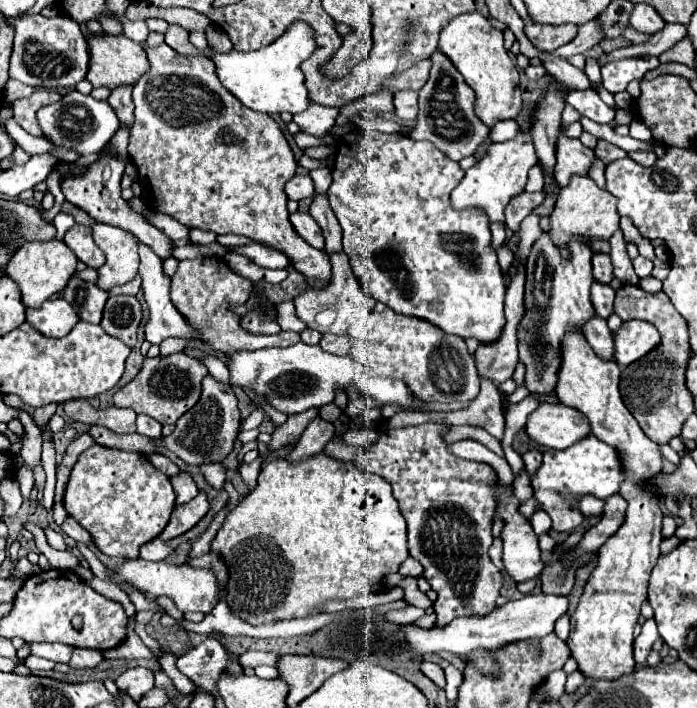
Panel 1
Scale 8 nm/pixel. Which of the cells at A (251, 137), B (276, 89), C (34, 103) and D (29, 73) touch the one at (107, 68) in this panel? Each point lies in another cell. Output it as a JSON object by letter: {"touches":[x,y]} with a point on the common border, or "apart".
{"A":{"touches":[147,65]},"B":"apart","C":"apart","D":{"touches":[89,57]}}

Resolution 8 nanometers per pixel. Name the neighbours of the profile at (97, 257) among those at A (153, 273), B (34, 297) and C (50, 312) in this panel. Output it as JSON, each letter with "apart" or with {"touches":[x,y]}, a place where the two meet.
{"A":"apart","B":{"touches":[70,249]},"C":"apart"}

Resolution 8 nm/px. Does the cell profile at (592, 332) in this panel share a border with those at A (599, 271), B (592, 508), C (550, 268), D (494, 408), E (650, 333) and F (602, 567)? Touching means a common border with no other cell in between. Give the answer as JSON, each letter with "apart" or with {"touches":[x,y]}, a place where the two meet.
{"A":"apart","B":"apart","C":{"touches":[586,321]},"D":"apart","E":{"touches":[613,346]},"F":{"touches":[594,348]}}

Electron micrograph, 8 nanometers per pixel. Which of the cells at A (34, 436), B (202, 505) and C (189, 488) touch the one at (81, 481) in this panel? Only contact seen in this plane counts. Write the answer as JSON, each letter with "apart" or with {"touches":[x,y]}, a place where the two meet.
{"A":"apart","B":{"touches":[168,521]},"C":{"touches":[173,491]}}

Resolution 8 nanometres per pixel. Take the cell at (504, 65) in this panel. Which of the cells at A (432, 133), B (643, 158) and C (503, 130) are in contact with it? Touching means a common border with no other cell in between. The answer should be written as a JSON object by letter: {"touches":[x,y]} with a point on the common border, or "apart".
{"A":{"touches":[467,86]},"B":"apart","C":{"touches":[501,120]}}

